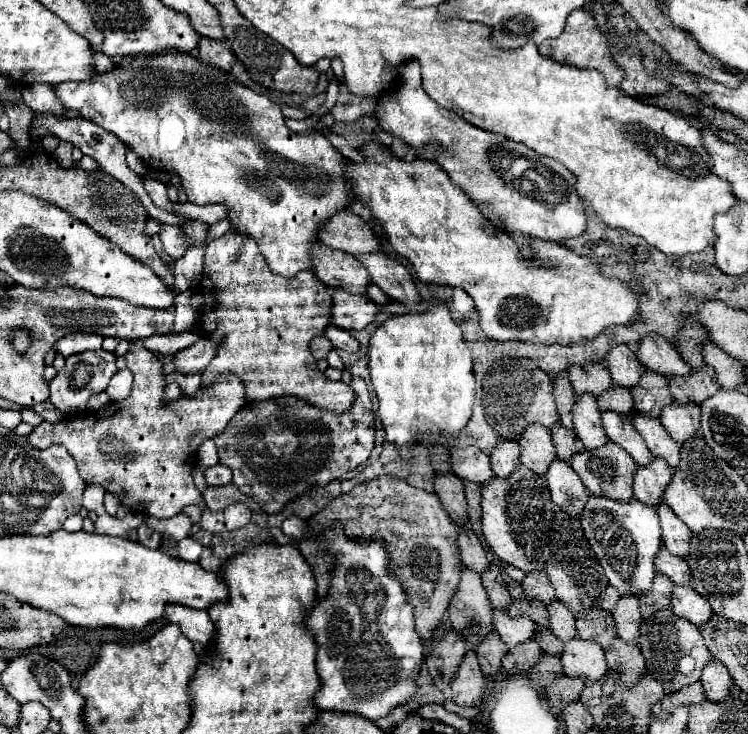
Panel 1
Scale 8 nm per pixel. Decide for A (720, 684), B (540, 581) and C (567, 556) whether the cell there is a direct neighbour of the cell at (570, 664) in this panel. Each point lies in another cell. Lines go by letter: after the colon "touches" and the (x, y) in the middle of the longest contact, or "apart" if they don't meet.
A: apart
B: apart
C: apart

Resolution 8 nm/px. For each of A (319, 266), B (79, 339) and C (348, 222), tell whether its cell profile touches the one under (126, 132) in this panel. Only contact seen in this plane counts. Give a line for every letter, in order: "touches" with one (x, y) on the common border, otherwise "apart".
A: touches (312, 254)
B: apart
C: touches (327, 220)

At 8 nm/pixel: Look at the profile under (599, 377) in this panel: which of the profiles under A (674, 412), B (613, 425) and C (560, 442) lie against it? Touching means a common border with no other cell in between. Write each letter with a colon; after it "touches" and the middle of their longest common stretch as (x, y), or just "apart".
A: apart
B: apart
C: apart

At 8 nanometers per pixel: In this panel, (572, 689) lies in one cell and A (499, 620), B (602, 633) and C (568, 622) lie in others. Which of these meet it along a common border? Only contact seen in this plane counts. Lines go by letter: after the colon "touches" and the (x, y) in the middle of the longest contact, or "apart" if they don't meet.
A: apart
B: apart
C: apart

